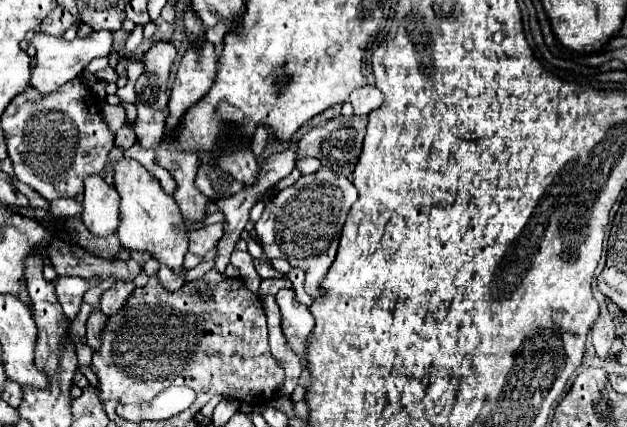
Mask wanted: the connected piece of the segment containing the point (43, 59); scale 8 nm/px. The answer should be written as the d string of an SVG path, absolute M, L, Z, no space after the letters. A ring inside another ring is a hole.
M108 30L92 32L92 34L86 36L86 38L74 38L74 40L54 38L54 36L36 32L36 36L34 36L32 42L34 42L36 50L38 50L38 54L36 54L38 66L32 70L30 86L34 86L34 88L36 88L38 92L42 92L42 94L54 92L56 88L60 88L60 86L66 84L68 80L76 78L76 76L88 66L90 60L100 58L100 56L108 56L108 54L112 52L112 48L114 48L114 38L112 38L112 32L108 32Z

